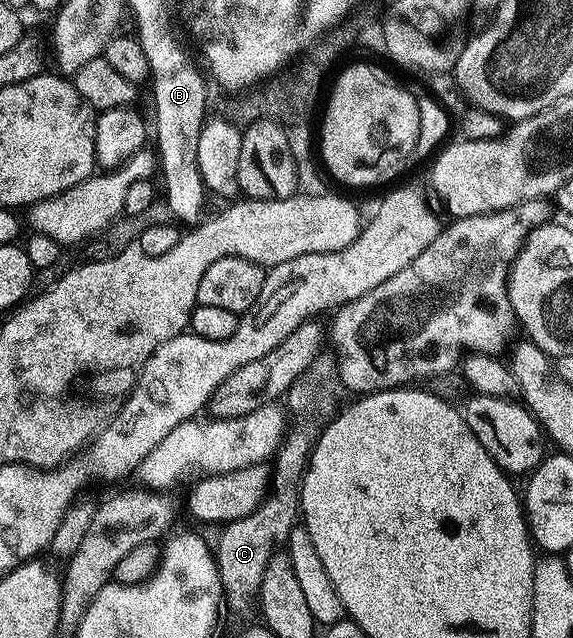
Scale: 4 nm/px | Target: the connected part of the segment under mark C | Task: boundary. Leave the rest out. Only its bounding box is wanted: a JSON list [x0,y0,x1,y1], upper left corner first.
[215,352,343,614]

